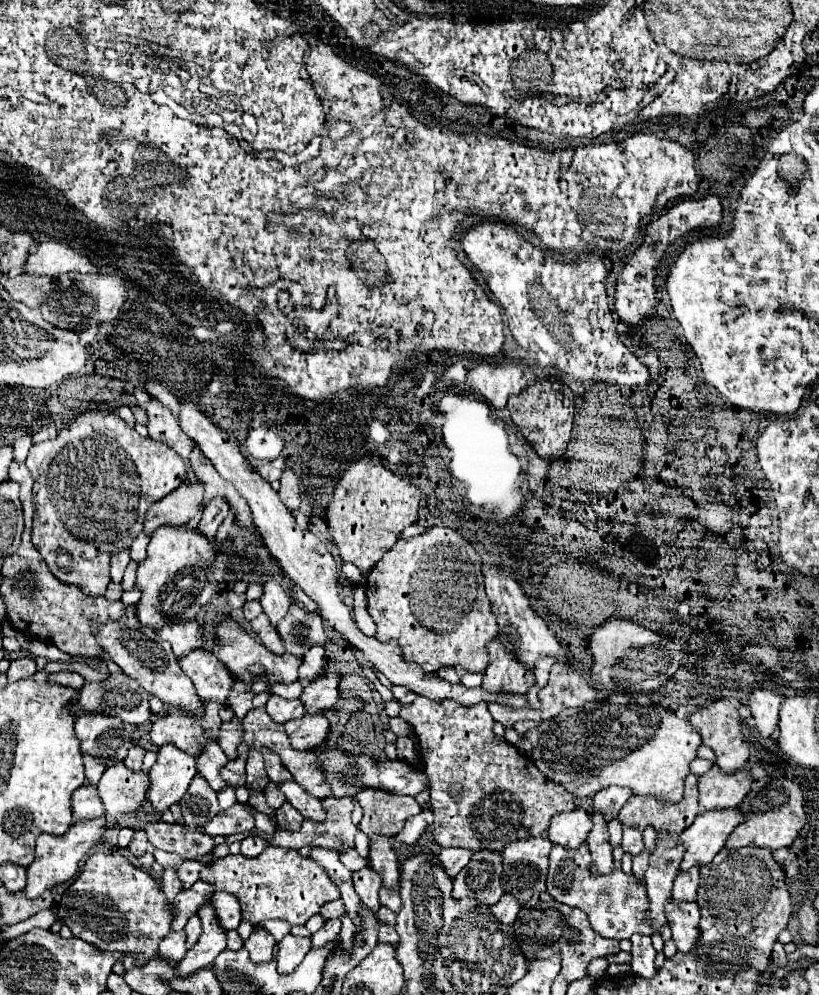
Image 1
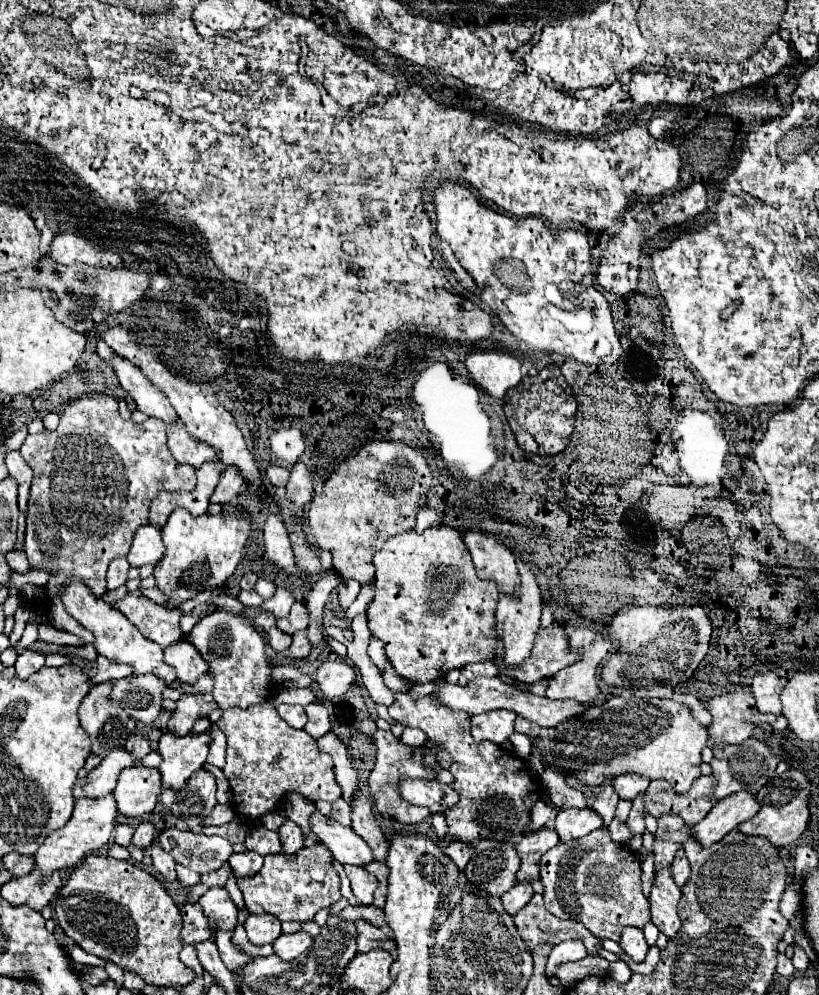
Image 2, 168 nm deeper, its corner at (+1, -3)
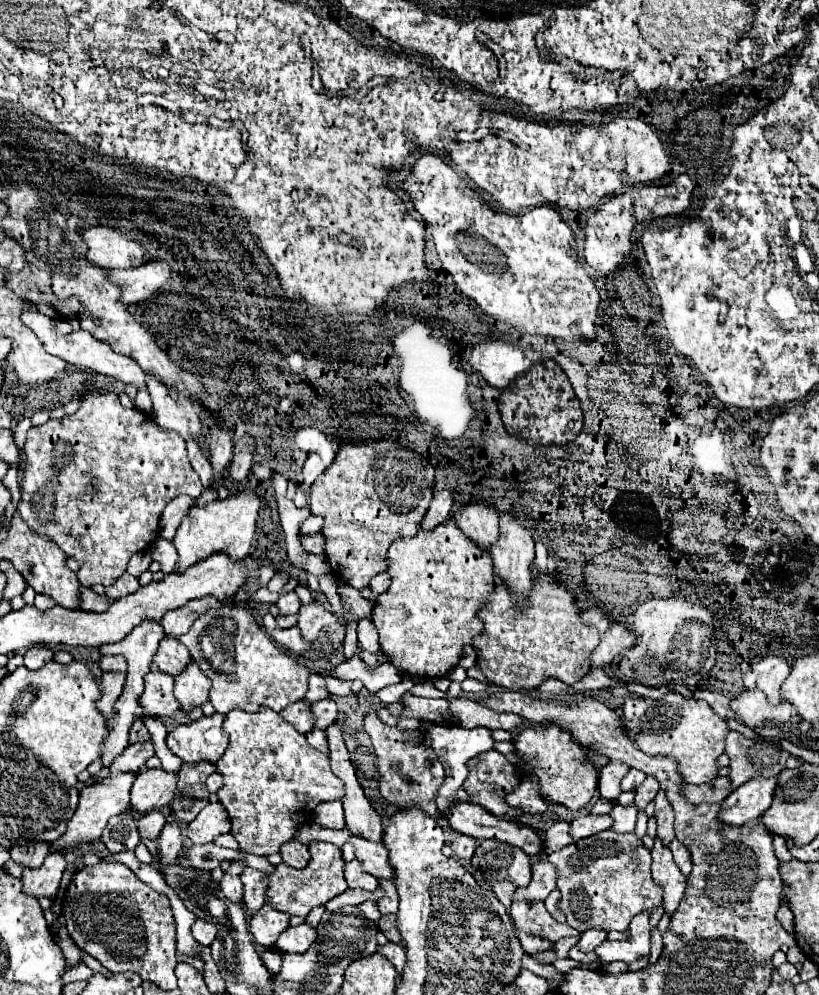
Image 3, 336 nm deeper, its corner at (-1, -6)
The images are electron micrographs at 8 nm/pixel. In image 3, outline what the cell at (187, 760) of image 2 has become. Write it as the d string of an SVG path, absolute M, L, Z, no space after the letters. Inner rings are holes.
M216 712L210 718L204 716L198 722L182 724L168 734L166 746L184 764L216 764L228 746L228 734L222 730L222 720L224 714Z

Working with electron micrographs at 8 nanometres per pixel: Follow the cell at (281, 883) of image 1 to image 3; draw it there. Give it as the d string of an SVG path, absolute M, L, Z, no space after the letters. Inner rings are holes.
M314 842L310 854L312 858L308 866L302 870L286 864L274 866L274 870L268 874L268 890L266 890L266 902L270 906L274 906L280 912L288 912L290 916L306 916L314 906L324 906L328 900L346 890L344 860L340 848L326 842Z

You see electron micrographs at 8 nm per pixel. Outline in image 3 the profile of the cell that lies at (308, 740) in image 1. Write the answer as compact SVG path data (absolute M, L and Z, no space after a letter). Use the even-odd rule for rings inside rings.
M324 698L324 700L318 700L314 706L312 706L312 714L314 714L314 728L316 730L326 730L330 724L336 722L336 702L332 698Z

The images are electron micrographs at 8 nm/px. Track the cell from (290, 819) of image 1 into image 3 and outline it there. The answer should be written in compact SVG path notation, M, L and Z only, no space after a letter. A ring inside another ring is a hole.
M288 840L286 844L282 844L280 846L280 856L282 856L284 864L294 866L294 868L304 868L310 860L308 846L300 844L298 840Z

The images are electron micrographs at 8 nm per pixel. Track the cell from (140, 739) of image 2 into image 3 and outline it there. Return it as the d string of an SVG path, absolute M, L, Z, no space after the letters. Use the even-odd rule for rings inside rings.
M136 720L130 728L130 744L136 744L136 742L146 742L150 740L150 734L148 734L148 728L144 726L142 720Z

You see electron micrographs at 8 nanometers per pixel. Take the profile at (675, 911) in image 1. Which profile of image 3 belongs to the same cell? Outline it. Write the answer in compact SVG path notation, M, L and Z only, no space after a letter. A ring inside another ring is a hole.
M658 838L652 848L652 878L664 890L664 912L672 916L684 896L686 878L678 872L678 866L674 864L670 850L658 844Z

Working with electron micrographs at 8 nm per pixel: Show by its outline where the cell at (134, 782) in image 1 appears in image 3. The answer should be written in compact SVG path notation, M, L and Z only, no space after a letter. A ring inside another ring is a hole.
M142 770L136 774L130 792L130 806L132 810L146 814L152 810L160 810L162 806L170 804L174 790L176 790L176 774L160 770Z

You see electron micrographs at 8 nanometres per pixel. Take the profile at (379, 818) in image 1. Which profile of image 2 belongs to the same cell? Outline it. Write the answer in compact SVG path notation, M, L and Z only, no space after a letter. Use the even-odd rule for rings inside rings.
M378 729L374 737L376 737L374 739L374 743L376 743L376 765L374 765L372 773L370 773L368 787L370 787L370 793L372 793L372 799L374 799L374 805L376 805L378 813L382 817L392 817L392 819L396 819L398 823L404 823L404 825L422 823L424 819L430 817L430 811L426 807L410 805L408 801L404 801L400 797L400 793L398 793L398 783L400 783L400 779L412 779L412 777L428 781L434 779L434 769L424 765L424 749L404 745L390 731L382 731L382 729Z

